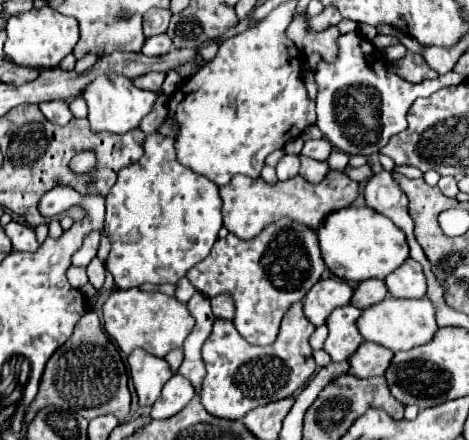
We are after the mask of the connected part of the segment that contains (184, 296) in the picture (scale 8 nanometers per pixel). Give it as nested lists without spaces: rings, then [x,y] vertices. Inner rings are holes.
[[[183,277],[176,284],[175,297],[183,303],[187,303],[188,300],[194,295],[196,289],[189,282],[186,277]]]

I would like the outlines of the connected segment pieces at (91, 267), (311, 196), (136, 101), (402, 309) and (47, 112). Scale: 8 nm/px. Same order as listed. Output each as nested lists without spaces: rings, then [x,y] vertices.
[[[96,258],[96,262],[92,262],[92,264],[88,264],[88,278],[94,288],[102,288],[104,278],[106,278],[106,268],[100,258]]]
[[[328,172],[320,184],[310,184],[302,176],[296,176],[286,182],[278,182],[276,186],[266,184],[262,178],[254,180],[246,176],[234,176],[226,186],[220,186],[218,190],[224,202],[224,228],[240,240],[252,240],[258,236],[258,232],[262,232],[262,228],[266,228],[266,224],[272,224],[280,218],[290,218],[294,222],[306,224],[310,230],[318,230],[318,224],[322,224],[330,212],[346,208],[358,198],[358,182],[348,178],[344,172]]]
[[[98,76],[86,90],[84,90],[84,100],[88,104],[88,120],[90,120],[90,130],[92,132],[114,132],[122,134],[132,128],[138,128],[140,120],[150,114],[158,94],[154,92],[142,92],[136,88],[130,80],[124,76]]]
[[[388,296],[380,304],[374,304],[374,306],[364,310],[364,314],[358,320],[358,330],[364,336],[364,340],[382,344],[386,348],[398,346],[398,348],[392,348],[394,352],[410,350],[410,348],[422,346],[422,344],[426,344],[426,342],[430,342],[434,338],[434,332],[438,330],[434,312],[436,312],[436,308],[428,298],[422,298],[422,300],[398,300],[398,298]]]
[[[62,100],[42,102],[42,104],[40,104],[40,110],[42,110],[42,114],[44,114],[52,124],[58,124],[58,126],[66,126],[66,124],[72,120],[72,112],[70,112],[68,104],[62,102]]]

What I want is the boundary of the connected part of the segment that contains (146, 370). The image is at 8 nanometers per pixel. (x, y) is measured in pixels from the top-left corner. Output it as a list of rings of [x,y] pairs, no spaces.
[[[136,348],[128,356],[130,364],[130,376],[132,384],[138,394],[140,406],[152,406],[156,398],[160,396],[162,386],[170,380],[172,372],[164,358],[154,358],[152,354],[144,352],[142,348]]]

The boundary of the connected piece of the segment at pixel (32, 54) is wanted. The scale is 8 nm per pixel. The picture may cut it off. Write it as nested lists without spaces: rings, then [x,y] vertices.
[[[48,6],[36,10],[32,8],[30,12],[12,16],[6,22],[6,44],[4,44],[4,54],[18,66],[30,66],[30,68],[56,68],[66,54],[72,52],[76,42],[80,40],[78,32],[78,22],[70,16],[64,16]]]

